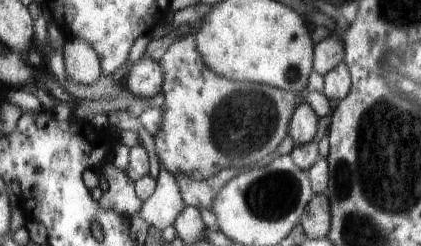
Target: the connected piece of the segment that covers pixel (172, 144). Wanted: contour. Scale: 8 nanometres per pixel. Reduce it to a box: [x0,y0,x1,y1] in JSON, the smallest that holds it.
[155,31,332,181]

